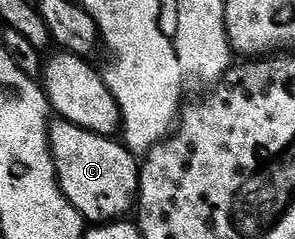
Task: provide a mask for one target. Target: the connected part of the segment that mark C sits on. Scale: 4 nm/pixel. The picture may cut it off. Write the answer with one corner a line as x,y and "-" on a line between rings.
61,119
50,122
50,154
56,167
58,185
62,193
80,211
80,215
90,223
109,223
121,221
127,216
126,212
133,210
138,195
138,174
140,161
131,150
127,149
121,140
114,137
101,137
99,133
88,131
84,127
76,127

